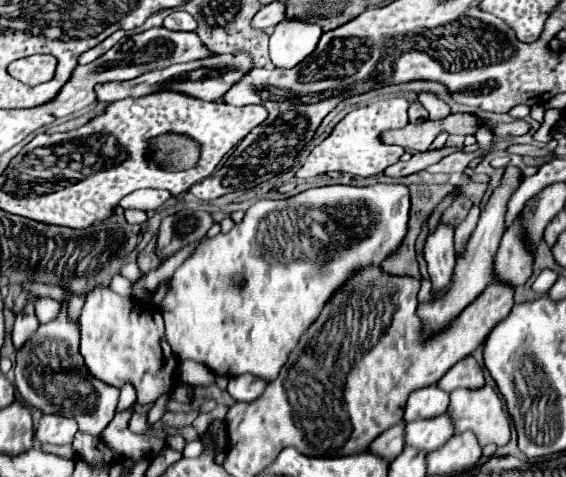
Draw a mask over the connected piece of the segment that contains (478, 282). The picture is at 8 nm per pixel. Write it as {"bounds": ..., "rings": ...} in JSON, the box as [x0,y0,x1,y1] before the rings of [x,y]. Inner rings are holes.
{"bounds":[417,166,521,334],"rings":[[[507,166],[507,172],[501,180],[501,186],[491,194],[485,210],[481,212],[481,218],[477,222],[477,228],[473,230],[469,242],[467,242],[467,250],[457,258],[457,264],[455,264],[455,272],[453,272],[453,284],[449,288],[447,294],[431,300],[431,302],[419,303],[417,307],[417,316],[423,320],[425,324],[425,334],[431,334],[431,332],[439,332],[443,330],[455,316],[459,316],[459,312],[471,304],[471,300],[475,300],[475,296],[479,296],[479,292],[483,292],[485,286],[491,284],[491,260],[495,258],[495,252],[499,248],[499,242],[501,242],[501,236],[505,232],[503,228],[503,218],[505,218],[505,206],[507,206],[507,200],[511,198],[511,194],[517,190],[517,186],[521,184],[519,180],[519,168],[515,166]]]}

